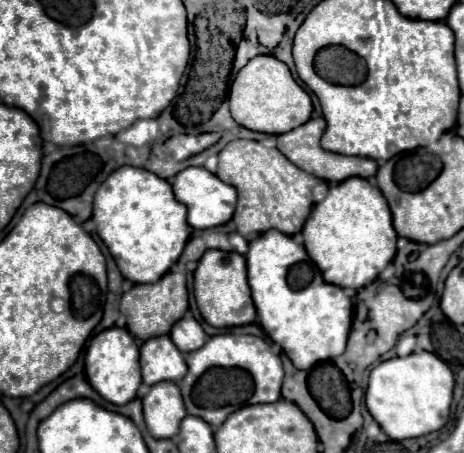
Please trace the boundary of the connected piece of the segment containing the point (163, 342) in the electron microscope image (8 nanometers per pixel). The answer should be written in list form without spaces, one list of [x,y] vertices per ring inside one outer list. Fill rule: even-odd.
[[[170,336],[148,338],[139,348],[142,380],[146,384],[156,384],[162,380],[180,382],[188,370],[184,354],[172,344]]]

